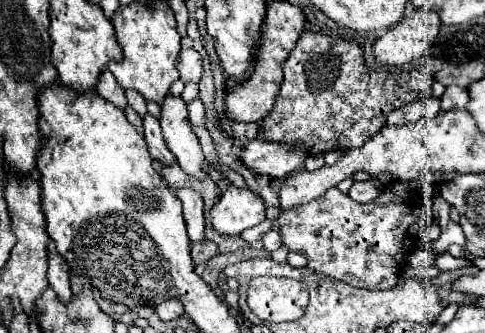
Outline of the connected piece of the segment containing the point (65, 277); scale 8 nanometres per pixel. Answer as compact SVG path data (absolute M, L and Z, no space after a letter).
M49 251L49 269L47 279L53 291L57 293L61 303L69 303L73 297L71 285L69 285L69 265L63 261L63 257L55 251Z

